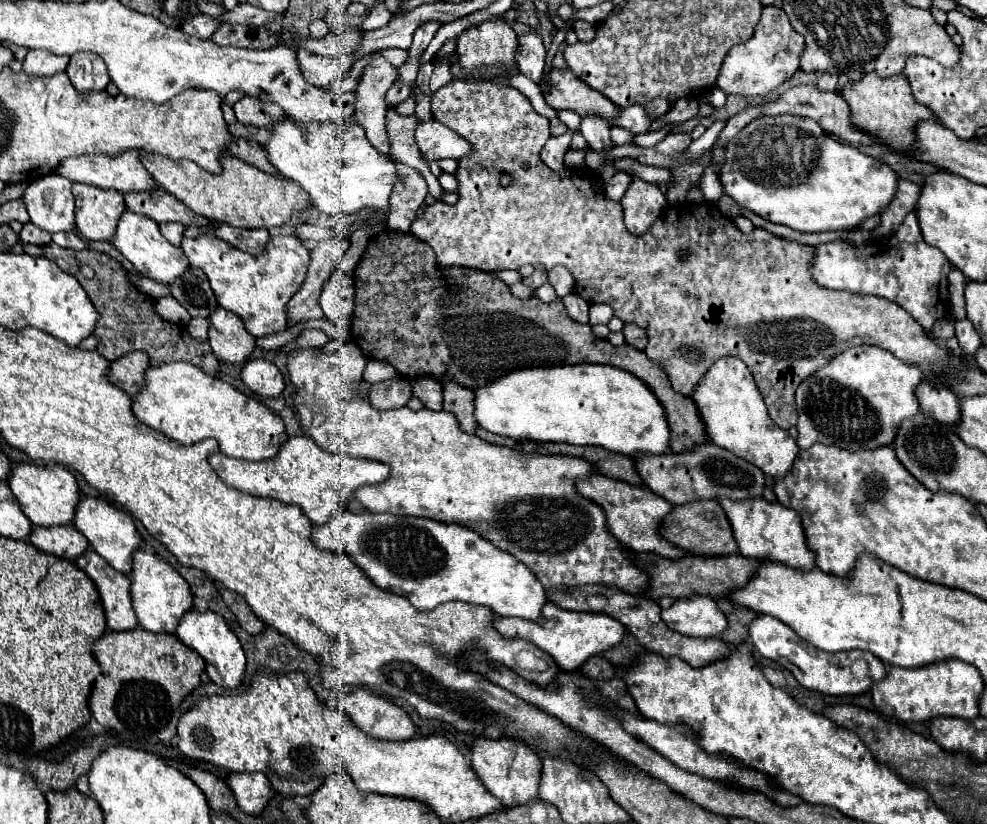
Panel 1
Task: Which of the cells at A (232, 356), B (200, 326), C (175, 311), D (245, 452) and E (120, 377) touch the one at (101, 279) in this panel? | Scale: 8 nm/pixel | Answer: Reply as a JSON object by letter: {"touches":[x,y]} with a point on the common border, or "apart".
{"A":{"touches":[216,356]},"B":{"touches":[192,335]},"C":{"touches":[166,319]},"D":{"touches":[187,363]},"E":{"touches":[134,351]}}

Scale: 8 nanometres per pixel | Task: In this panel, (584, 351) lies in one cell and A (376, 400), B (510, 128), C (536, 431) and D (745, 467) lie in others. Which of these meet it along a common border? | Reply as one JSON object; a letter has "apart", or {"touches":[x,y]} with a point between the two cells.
{"A":{"touches":[405,378]},"B":{"touches":[446,267]},"C":{"touches":[600,364]},"D":{"touches":[689,451]}}

